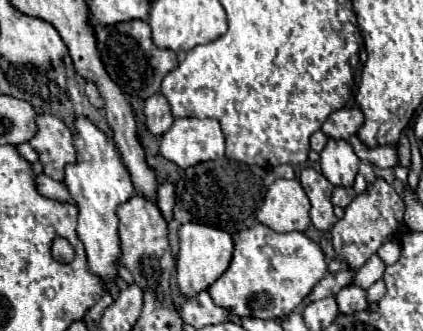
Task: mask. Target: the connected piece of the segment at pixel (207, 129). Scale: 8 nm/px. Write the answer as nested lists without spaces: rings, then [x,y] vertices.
[[[174,119],[172,127],[160,137],[160,153],[186,169],[202,161],[224,159],[224,135],[216,119]]]

